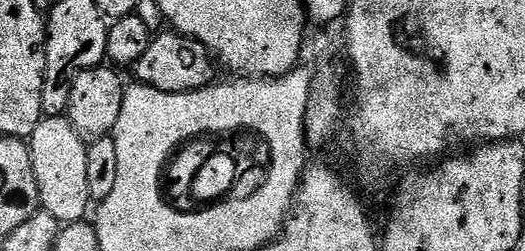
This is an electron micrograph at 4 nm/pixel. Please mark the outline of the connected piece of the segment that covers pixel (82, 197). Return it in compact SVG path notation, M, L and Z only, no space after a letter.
M43 116L28 144L42 200L41 208L56 215L56 219L63 223L83 220L87 216L86 208L92 205L88 195L88 145L76 127L72 127L69 116Z

